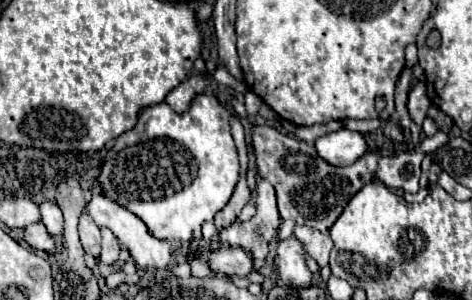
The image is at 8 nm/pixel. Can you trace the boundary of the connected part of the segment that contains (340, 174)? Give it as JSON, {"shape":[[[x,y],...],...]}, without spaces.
{"shape":[[[253,127],[253,145],[257,153],[257,171],[261,177],[271,181],[277,191],[277,205],[281,219],[293,219],[297,225],[309,225],[319,231],[329,231],[329,227],[339,219],[345,203],[365,183],[375,179],[377,163],[385,155],[399,155],[399,149],[383,149],[379,153],[367,153],[359,161],[347,167],[329,165],[321,159],[313,145],[299,141],[291,135],[285,135],[273,127]]]}

